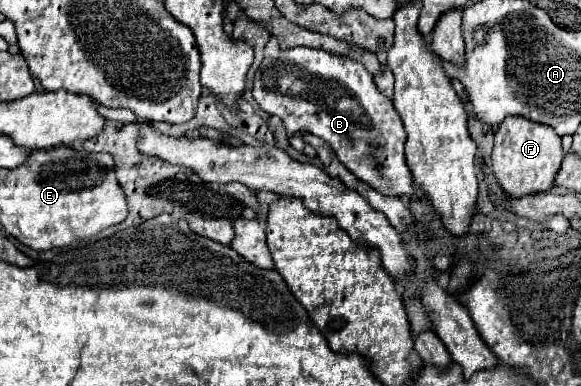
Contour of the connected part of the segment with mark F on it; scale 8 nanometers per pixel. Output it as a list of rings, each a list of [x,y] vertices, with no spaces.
[[[509,116],[495,134],[495,148],[491,158],[497,184],[505,190],[505,194],[509,194],[509,198],[539,194],[551,190],[555,176],[561,168],[561,138],[555,134],[551,126],[537,124],[521,116]]]

